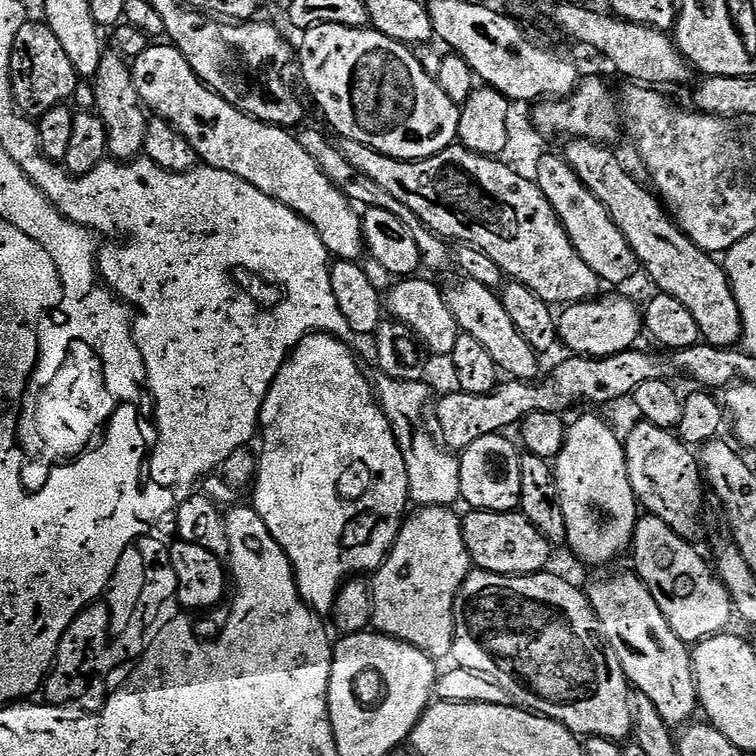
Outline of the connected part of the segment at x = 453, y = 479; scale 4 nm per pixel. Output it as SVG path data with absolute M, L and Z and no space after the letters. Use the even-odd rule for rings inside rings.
M378 366L373 367L373 372L370 372L370 380L373 391L376 393L376 402L383 410L384 416L391 422L400 448L404 449L409 501L420 508L453 507L460 500L461 466L459 459L422 432L416 433L412 438L412 422L421 418L426 402L430 398L430 391L426 383L419 380L390 378Z

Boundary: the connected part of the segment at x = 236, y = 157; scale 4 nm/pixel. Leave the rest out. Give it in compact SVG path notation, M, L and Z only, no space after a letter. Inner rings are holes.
M153 43L130 65L143 107L176 128L205 165L237 175L257 187L262 194L296 212L313 227L324 248L336 260L356 262L361 259L364 248L361 213L326 178L316 160L302 148L289 129L263 124L230 106L226 98L210 90L196 77L190 62L186 62L171 43Z

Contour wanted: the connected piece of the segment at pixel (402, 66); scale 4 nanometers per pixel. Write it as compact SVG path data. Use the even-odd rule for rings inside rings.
M316 24L313 28L303 29L300 40L300 76L308 87L314 103L320 107L322 115L328 119L328 124L337 133L337 137L354 142L362 142L362 146L370 146L376 152L389 156L395 160L425 160L442 150L453 147L458 140L458 126L460 125L461 105L451 101L446 92L439 85L437 77L430 74L420 65L420 60L415 56L413 49L406 44L400 44L394 38L386 38L386 34L377 32L375 28L351 28L350 26L338 26L337 24Z

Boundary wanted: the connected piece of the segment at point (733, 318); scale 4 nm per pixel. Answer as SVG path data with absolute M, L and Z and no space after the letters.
M572 138L565 144L568 145L562 149L564 159L588 187L590 194L606 206L610 218L628 239L643 271L645 268L649 278L660 287L657 289L678 298L678 302L694 314L694 322L698 322L700 335L707 343L715 348L735 349L744 335L744 323L723 263L690 242L687 234L666 211L665 205L624 169L623 162L608 149L611 147L607 143Z

